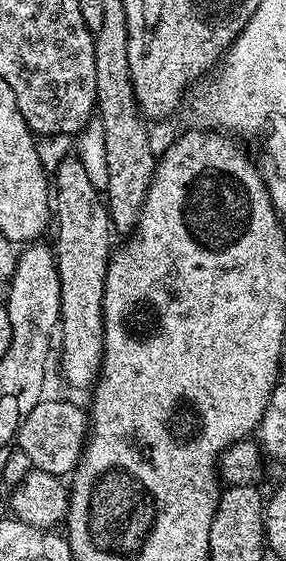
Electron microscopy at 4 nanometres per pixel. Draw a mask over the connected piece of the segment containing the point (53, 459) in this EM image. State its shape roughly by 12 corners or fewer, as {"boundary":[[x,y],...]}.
{"boundary":[[43,398],[18,429],[35,469],[66,478],[88,435],[88,412]]}

